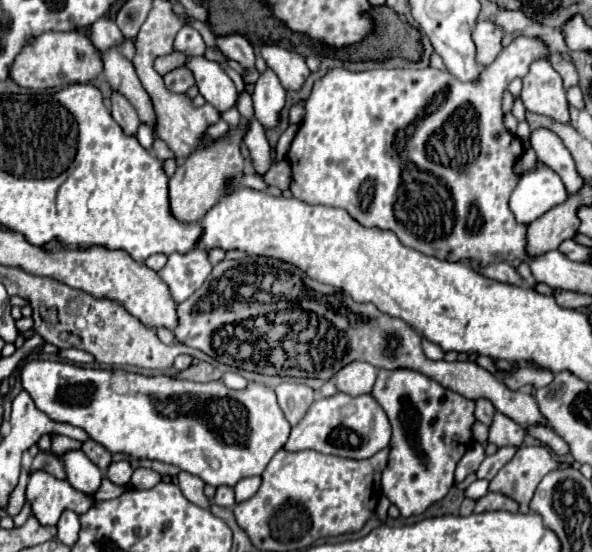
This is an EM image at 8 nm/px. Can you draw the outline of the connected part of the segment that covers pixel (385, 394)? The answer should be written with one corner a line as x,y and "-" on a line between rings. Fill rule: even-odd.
380,368
372,396
392,424
392,450
388,466
382,472
382,490
404,518
422,514
454,486
454,468
472,442
472,424
476,422
474,400
408,368

